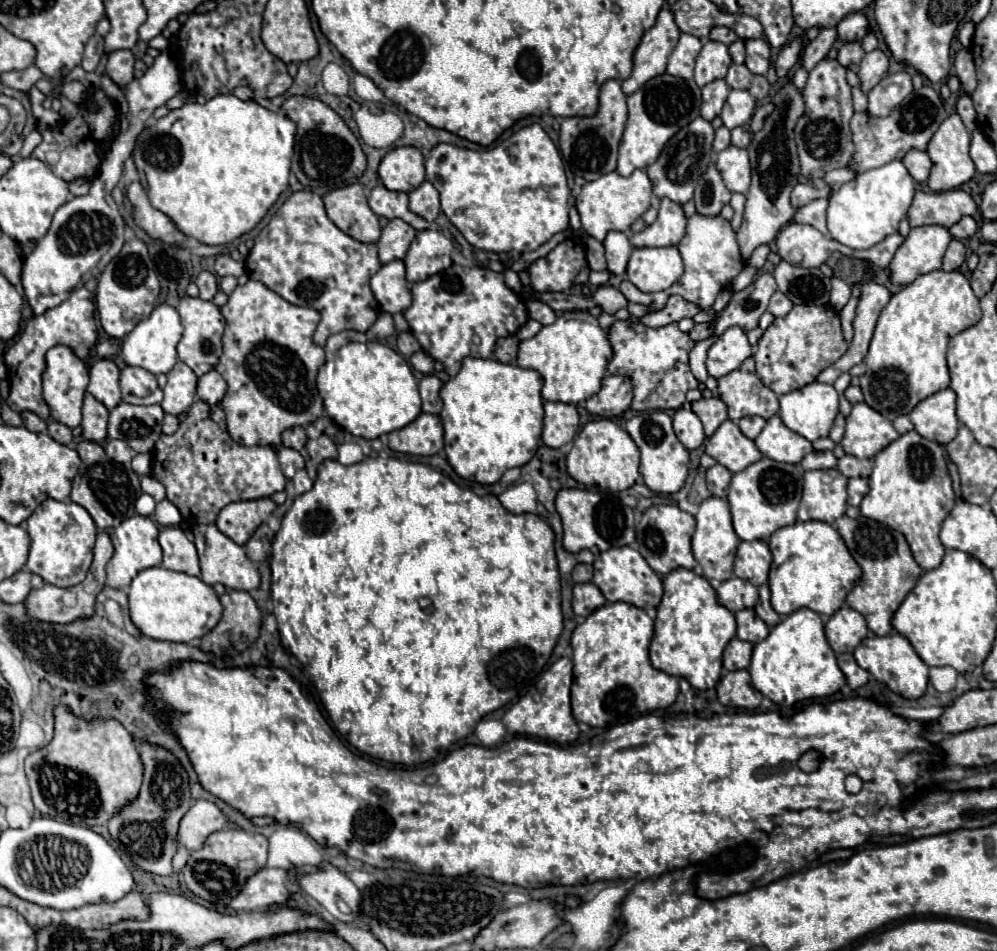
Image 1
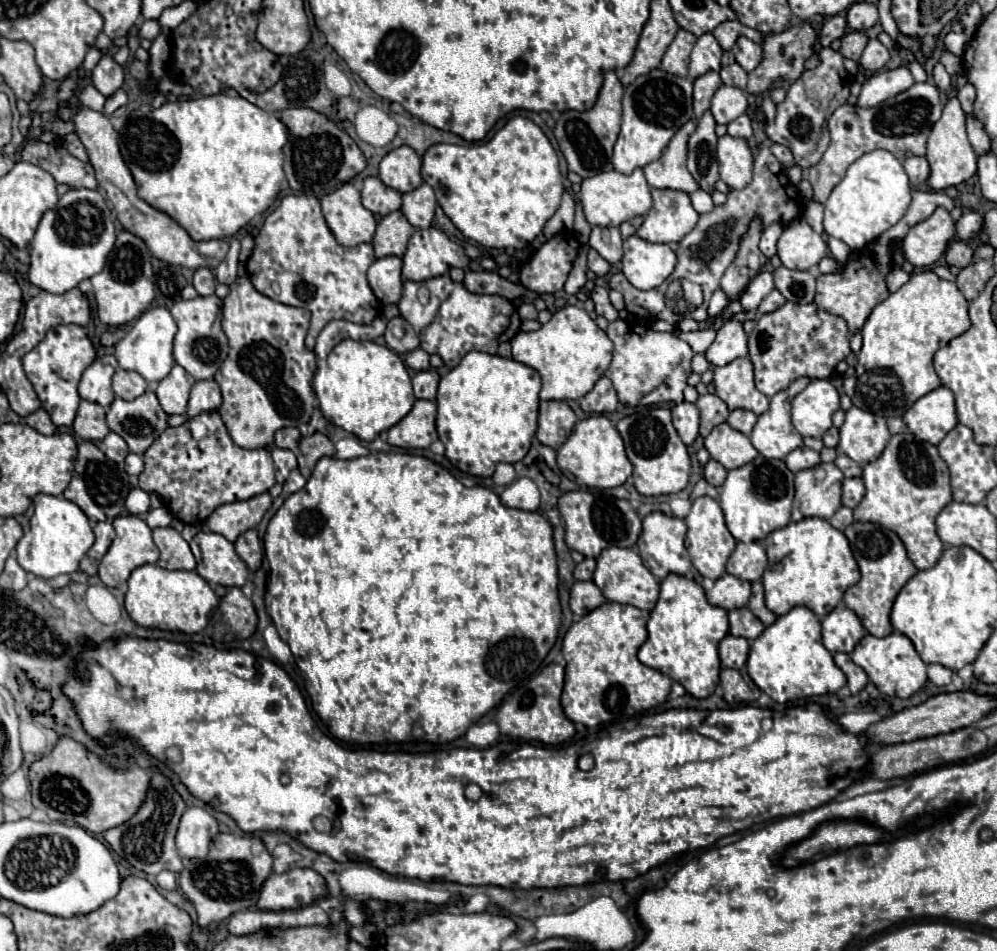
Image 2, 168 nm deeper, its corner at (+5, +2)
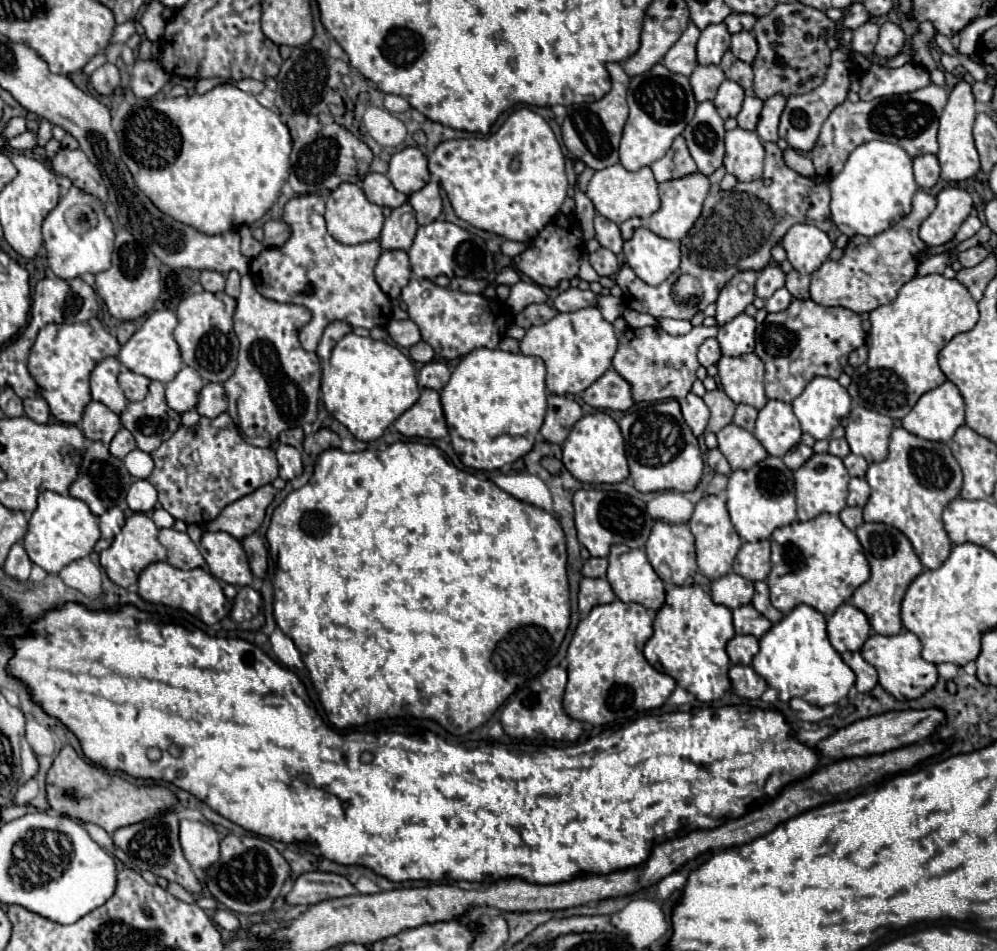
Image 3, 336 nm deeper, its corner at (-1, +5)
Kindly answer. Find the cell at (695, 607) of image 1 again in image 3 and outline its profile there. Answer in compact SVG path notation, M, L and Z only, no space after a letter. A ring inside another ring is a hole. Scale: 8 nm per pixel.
M701 586L669 588L665 606L653 622L653 630L653 636L645 644L645 658L655 670L673 676L683 690L701 702L719 700L731 688L727 676L729 656L725 652L727 642L735 636L731 610L717 606Z

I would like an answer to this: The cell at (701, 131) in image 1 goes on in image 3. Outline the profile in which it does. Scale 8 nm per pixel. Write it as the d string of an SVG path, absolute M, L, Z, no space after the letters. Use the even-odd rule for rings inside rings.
M677 136L673 146L669 148L669 152L657 160L653 166L651 166L653 174L655 174L655 180L657 182L667 182L667 180L673 180L673 178L681 178L685 174L691 174L697 170L689 150L687 150L687 144L685 144L685 138L683 136Z

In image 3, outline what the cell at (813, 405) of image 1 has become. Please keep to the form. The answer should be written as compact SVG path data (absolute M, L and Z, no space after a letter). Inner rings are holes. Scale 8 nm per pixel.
M813 378L801 396L793 400L793 414L801 430L815 440L829 438L833 428L851 412L849 392L833 378Z

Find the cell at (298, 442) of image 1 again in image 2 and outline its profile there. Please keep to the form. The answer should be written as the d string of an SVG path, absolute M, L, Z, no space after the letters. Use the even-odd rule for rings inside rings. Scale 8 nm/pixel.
M287 427L287 429L279 429L275 433L275 445L281 447L281 449L297 449L299 445L299 439L301 439L301 433L297 427Z

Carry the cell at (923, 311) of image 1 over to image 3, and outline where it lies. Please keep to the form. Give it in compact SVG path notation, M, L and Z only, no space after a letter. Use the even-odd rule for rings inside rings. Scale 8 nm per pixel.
M927 274L905 282L891 304L877 306L869 312L869 320L869 360L855 368L847 390L855 406L875 410L889 418L903 418L927 390L945 382L937 354L953 336L977 324L979 310L961 282L941 274Z

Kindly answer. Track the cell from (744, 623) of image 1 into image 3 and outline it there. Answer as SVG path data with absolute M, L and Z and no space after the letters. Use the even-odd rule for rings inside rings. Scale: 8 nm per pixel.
M751 604L733 610L733 624L737 634L753 634L755 638L761 638L771 628L771 622Z

